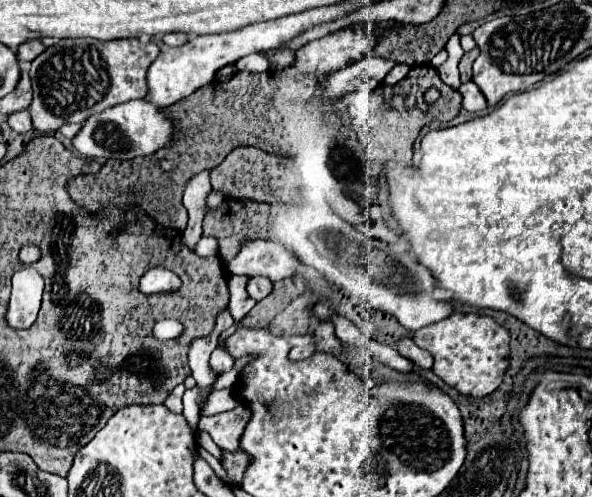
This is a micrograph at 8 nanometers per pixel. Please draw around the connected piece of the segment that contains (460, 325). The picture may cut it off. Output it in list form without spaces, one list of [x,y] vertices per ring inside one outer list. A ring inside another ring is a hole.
[[[452,314],[442,322],[434,322],[424,326],[422,330],[414,332],[414,342],[428,350],[434,358],[434,372],[452,388],[456,388],[464,396],[484,398],[494,392],[500,382],[502,374],[508,366],[508,330],[496,324],[492,316],[482,314]]]

